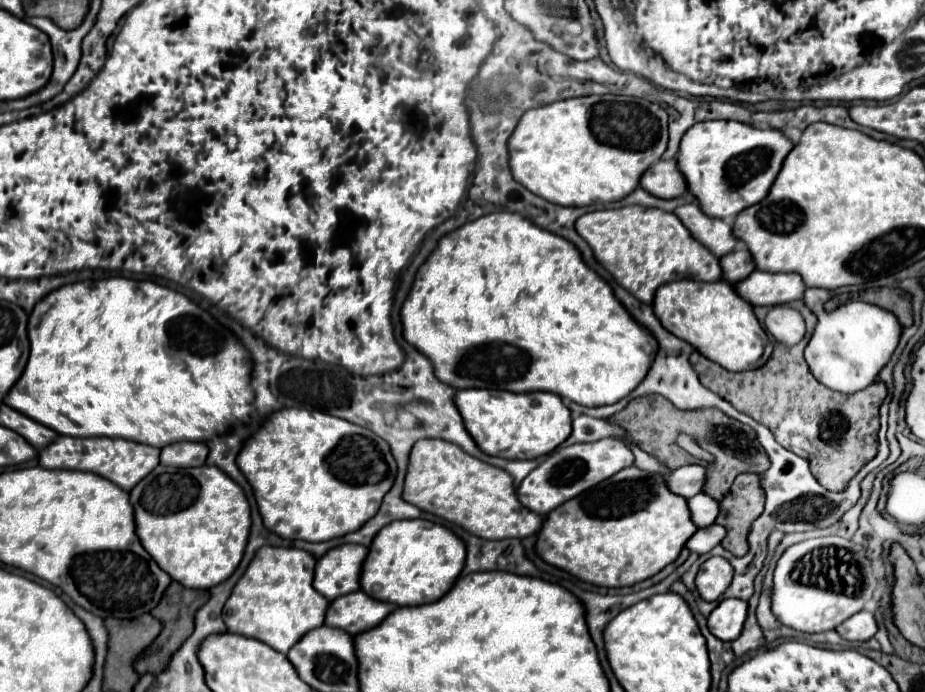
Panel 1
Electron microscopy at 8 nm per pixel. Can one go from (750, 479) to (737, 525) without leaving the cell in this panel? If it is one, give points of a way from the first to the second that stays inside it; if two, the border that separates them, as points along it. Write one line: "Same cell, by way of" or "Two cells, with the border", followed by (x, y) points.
Same cell, by way of (754, 482), (750, 510)

